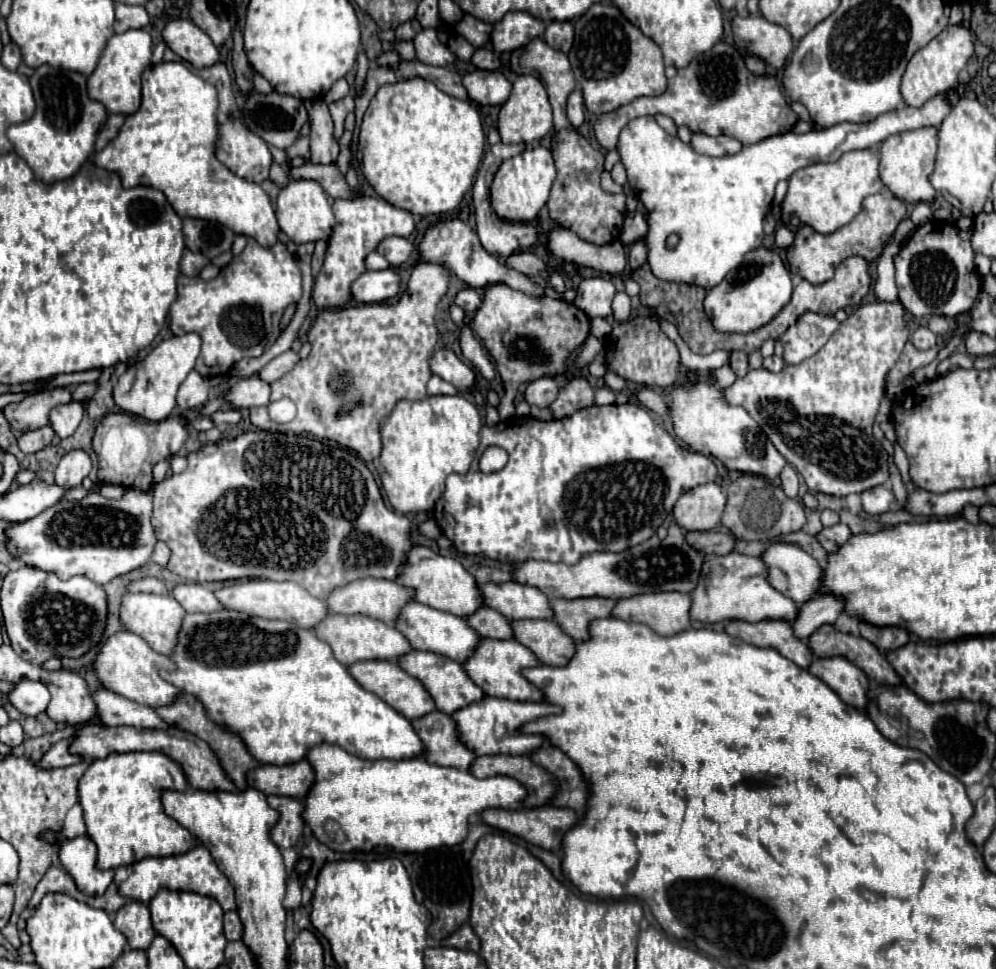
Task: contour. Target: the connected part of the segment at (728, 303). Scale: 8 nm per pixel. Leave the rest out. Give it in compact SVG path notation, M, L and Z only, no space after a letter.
M760 247L750 251L742 265L730 271L722 283L712 287L704 299L704 311L716 331L722 333L752 333L770 323L790 301L793 284L776 251Z

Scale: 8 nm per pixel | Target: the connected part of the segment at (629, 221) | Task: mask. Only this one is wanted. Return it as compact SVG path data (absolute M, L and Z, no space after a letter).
M640 211L628 213L620 231L620 241L626 245L632 245L636 241L640 241L648 231L648 223L646 223L646 215Z

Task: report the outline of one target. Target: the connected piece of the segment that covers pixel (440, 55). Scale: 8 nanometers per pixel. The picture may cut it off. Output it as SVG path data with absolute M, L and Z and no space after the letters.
M422 29L414 37L414 47L416 47L416 59L426 65L448 67L456 60L455 55L448 51L448 47L438 41L436 29Z

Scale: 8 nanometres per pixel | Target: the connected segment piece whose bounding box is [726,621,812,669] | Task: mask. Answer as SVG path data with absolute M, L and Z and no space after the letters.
M730 621L726 623L726 633L756 647L774 647L784 657L792 659L796 665L804 669L812 661L810 647L794 635L792 625L788 625L786 621Z

